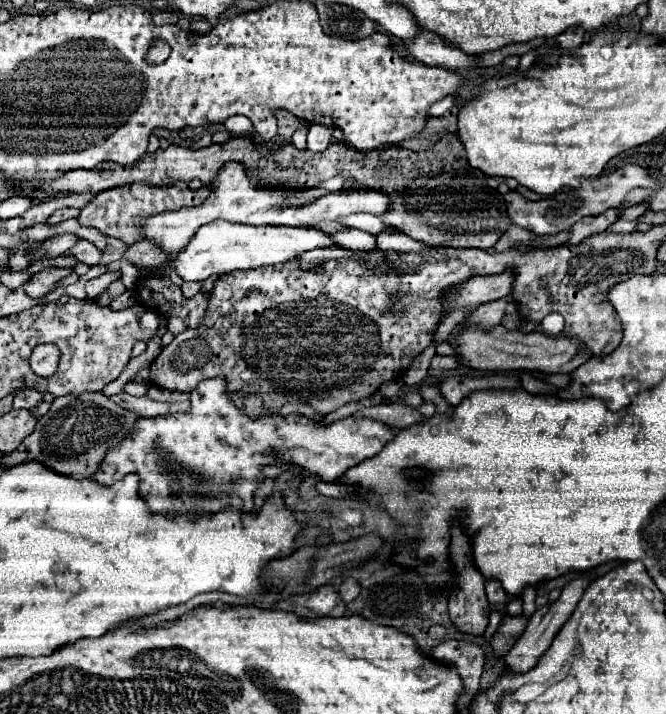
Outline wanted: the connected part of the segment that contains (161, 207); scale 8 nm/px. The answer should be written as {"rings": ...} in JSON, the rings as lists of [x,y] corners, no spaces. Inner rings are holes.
{"rings":[[[177,182],[173,186],[149,186],[149,184],[127,184],[121,188],[111,188],[105,192],[99,192],[95,196],[93,202],[89,202],[83,210],[81,216],[77,218],[79,224],[83,226],[91,226],[101,230],[107,236],[113,236],[121,242],[125,242],[127,246],[143,240],[141,236],[141,220],[145,220],[145,216],[153,216],[157,212],[169,212],[169,210],[177,210],[177,208],[187,208],[187,206],[197,206],[203,204],[209,198],[209,188],[199,188],[199,190],[189,190],[185,182]]]}

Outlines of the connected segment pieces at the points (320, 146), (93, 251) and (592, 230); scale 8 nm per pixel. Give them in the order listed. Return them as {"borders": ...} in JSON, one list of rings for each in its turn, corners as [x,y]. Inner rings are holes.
{"borders":[[[[313,124],[307,134],[307,148],[313,152],[323,152],[333,142],[331,138],[333,138],[333,128]]],[[[79,240],[79,244],[75,244],[67,256],[73,256],[75,260],[85,262],[85,264],[89,264],[89,266],[101,264],[101,252],[99,252],[93,244],[89,246],[87,240]]],[[[611,208],[609,212],[603,212],[599,216],[593,216],[593,218],[585,218],[585,220],[579,220],[573,230],[571,230],[571,238],[569,238],[569,244],[579,244],[581,240],[589,238],[589,236],[595,236],[595,234],[601,234],[605,232],[615,220],[617,216],[621,214],[621,208]]]]}

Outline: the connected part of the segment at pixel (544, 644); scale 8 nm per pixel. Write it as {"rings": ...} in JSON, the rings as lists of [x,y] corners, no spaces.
{"rings":[[[577,578],[577,580],[573,580],[573,582],[561,592],[559,602],[555,602],[553,606],[543,608],[543,610],[539,608],[539,610],[533,614],[533,618],[529,620],[525,632],[521,634],[521,638],[515,642],[515,646],[513,646],[513,648],[509,650],[509,654],[505,656],[505,666],[509,668],[509,672],[521,674],[521,672],[529,672],[529,670],[535,666],[535,662],[537,662],[537,660],[543,656],[543,652],[551,646],[555,634],[561,630],[561,626],[563,626],[563,624],[569,620],[569,616],[573,614],[573,610],[575,610],[575,606],[577,606],[579,598],[581,598],[581,594],[583,594],[583,590],[587,588],[587,584],[589,584],[587,578]]]}

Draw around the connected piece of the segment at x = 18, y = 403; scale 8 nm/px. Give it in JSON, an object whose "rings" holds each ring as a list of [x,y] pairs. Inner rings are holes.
{"rings":[[[23,388],[15,392],[15,402],[13,408],[25,408],[29,412],[33,412],[39,404],[43,402],[43,394],[35,388]]]}

